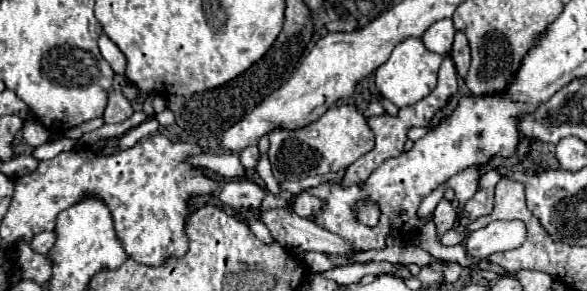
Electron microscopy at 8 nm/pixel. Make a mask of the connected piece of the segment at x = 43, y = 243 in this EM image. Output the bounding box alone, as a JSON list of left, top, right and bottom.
[29,231,55,255]

